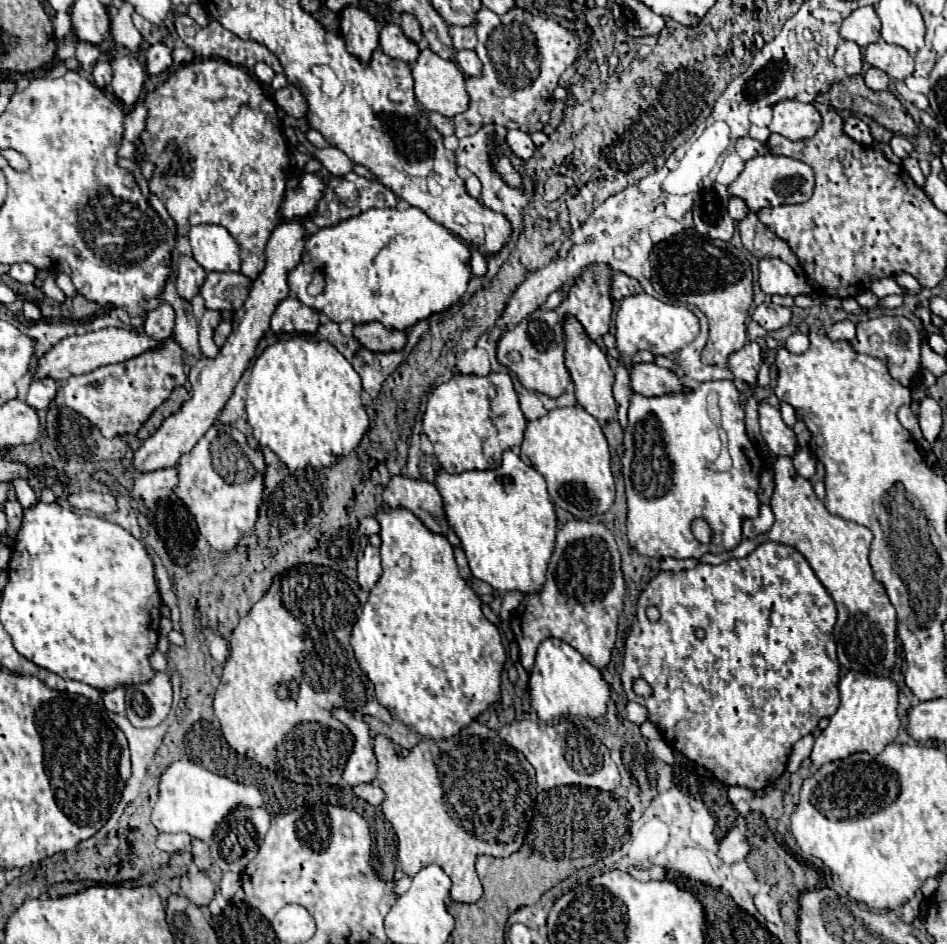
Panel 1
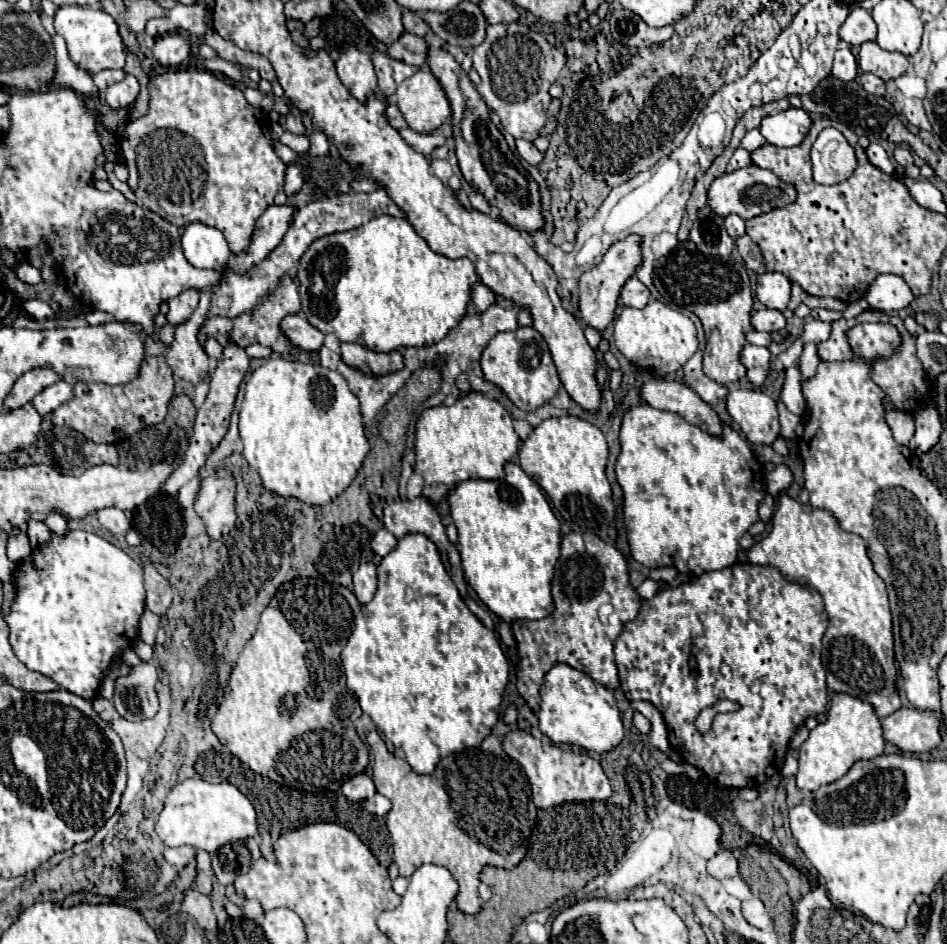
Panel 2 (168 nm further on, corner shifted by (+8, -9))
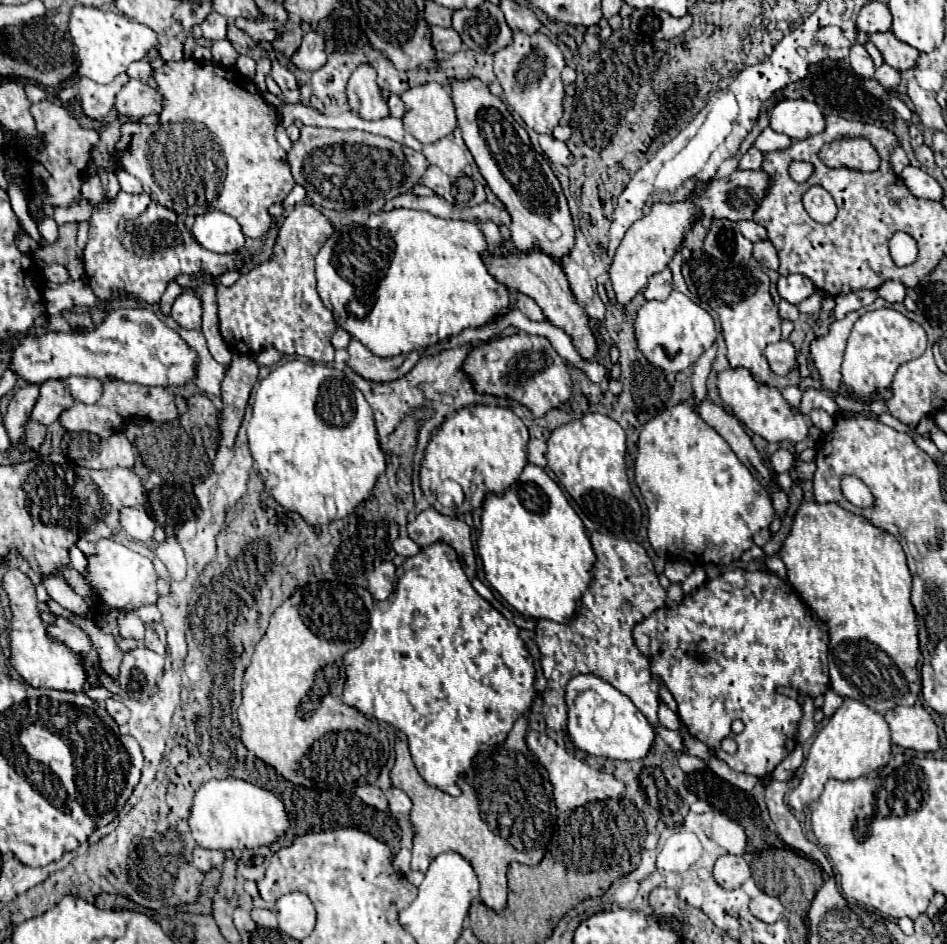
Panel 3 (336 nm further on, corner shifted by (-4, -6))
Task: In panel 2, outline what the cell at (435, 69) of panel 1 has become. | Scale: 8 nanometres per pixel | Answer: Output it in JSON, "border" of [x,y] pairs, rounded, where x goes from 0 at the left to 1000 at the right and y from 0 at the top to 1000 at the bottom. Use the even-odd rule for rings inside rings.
{"border":[[[441,74],[418,95],[418,110],[437,140],[452,142],[475,127],[475,110],[454,74]]]}

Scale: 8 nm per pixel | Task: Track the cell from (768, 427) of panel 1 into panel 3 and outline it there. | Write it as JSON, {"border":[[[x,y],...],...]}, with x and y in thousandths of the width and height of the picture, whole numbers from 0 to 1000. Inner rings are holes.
{"border":[[[765,391],[758,395],[758,414],[762,425],[773,433],[773,438],[790,450],[790,454],[809,467],[849,467],[853,461],[855,444],[851,440],[838,440],[834,435],[834,429],[826,421],[826,416],[819,410],[811,410],[805,406],[798,406],[794,397],[788,391]]]}

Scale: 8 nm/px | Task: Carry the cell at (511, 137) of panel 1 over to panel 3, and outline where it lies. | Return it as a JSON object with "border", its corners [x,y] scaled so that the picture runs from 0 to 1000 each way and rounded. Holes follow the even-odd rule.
{"border":[[[570,143],[568,149],[570,149],[572,160],[579,164],[579,168],[581,168],[585,175],[587,175],[587,173],[591,173],[591,175],[602,175],[602,173],[604,173],[604,162],[600,160],[598,151],[587,149],[583,143]]]}

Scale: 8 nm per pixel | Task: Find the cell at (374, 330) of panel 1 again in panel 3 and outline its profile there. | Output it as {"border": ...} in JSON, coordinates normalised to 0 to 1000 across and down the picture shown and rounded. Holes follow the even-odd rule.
{"border":[[[376,359],[370,361],[367,374],[370,374],[367,387],[372,391],[376,391],[376,395],[380,395],[384,401],[391,401],[391,404],[416,404],[416,401],[422,401],[444,380],[444,376],[439,372],[429,374],[429,376],[418,376],[418,378],[399,378]]]}

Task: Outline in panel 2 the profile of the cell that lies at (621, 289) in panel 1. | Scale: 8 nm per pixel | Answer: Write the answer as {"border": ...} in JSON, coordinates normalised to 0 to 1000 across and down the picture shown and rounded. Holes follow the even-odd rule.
{"border":[[[669,292],[659,301],[657,305],[657,311],[655,311],[655,320],[659,324],[667,324],[667,326],[680,326],[686,318],[686,307],[676,299],[672,297]]]}

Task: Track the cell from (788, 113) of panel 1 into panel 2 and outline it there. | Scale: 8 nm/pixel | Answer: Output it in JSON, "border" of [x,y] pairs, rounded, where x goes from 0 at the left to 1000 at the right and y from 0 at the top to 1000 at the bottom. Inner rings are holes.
{"border":[[[832,114],[822,121],[813,121],[805,127],[803,140],[817,155],[841,155],[853,142],[857,127],[847,114]]]}

